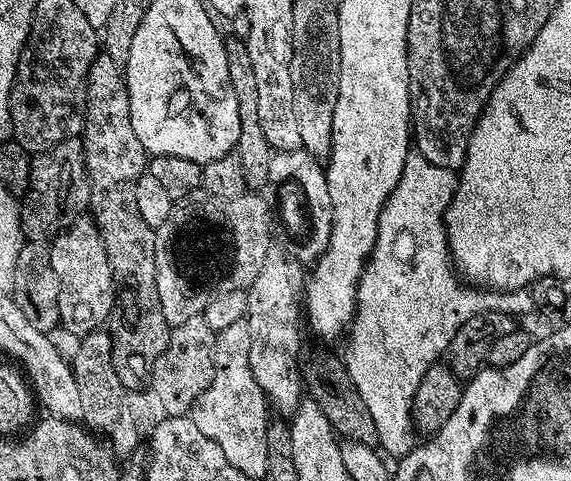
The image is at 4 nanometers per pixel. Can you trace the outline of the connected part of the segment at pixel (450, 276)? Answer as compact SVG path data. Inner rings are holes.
M417 151L408 152L405 159L405 167L401 171L401 179L397 179L397 187L393 187L393 191L389 195L389 199L379 216L377 239L373 243L371 256L368 257L366 265L363 266L363 274L359 276L359 283L355 287L355 319L349 326L349 336L346 338L346 341L348 340L347 357L345 356L347 374L349 375L349 379L353 379L353 387L357 387L357 395L361 395L361 403L365 403L369 415L373 415L373 427L377 427L377 435L379 436L379 445L382 452L384 454L392 453L392 458L395 459L404 457L404 455L410 453L417 444L417 437L413 432L413 422L411 419L413 395L417 395L417 387L421 383L425 371L429 371L429 367L436 365L440 358L446 354L447 348L451 345L453 335L457 335L457 331L461 331L461 327L465 323L469 323L469 319L473 319L473 315L495 310L509 311L514 309L513 307L519 303L520 294L518 292L496 291L486 287L468 287L457 276L456 270L453 268L451 252L447 249L447 228L443 226L443 216L447 214L447 208L455 194L456 184L456 170L437 167L433 163L429 163L429 159L425 159Z

